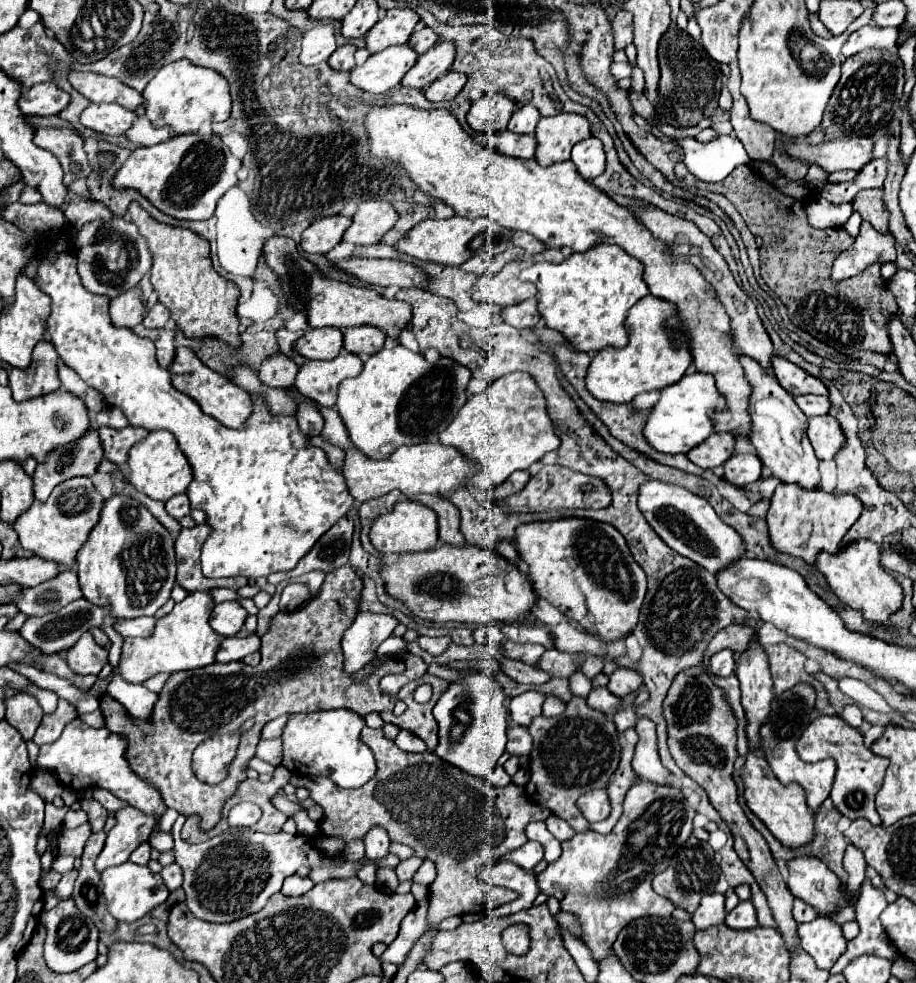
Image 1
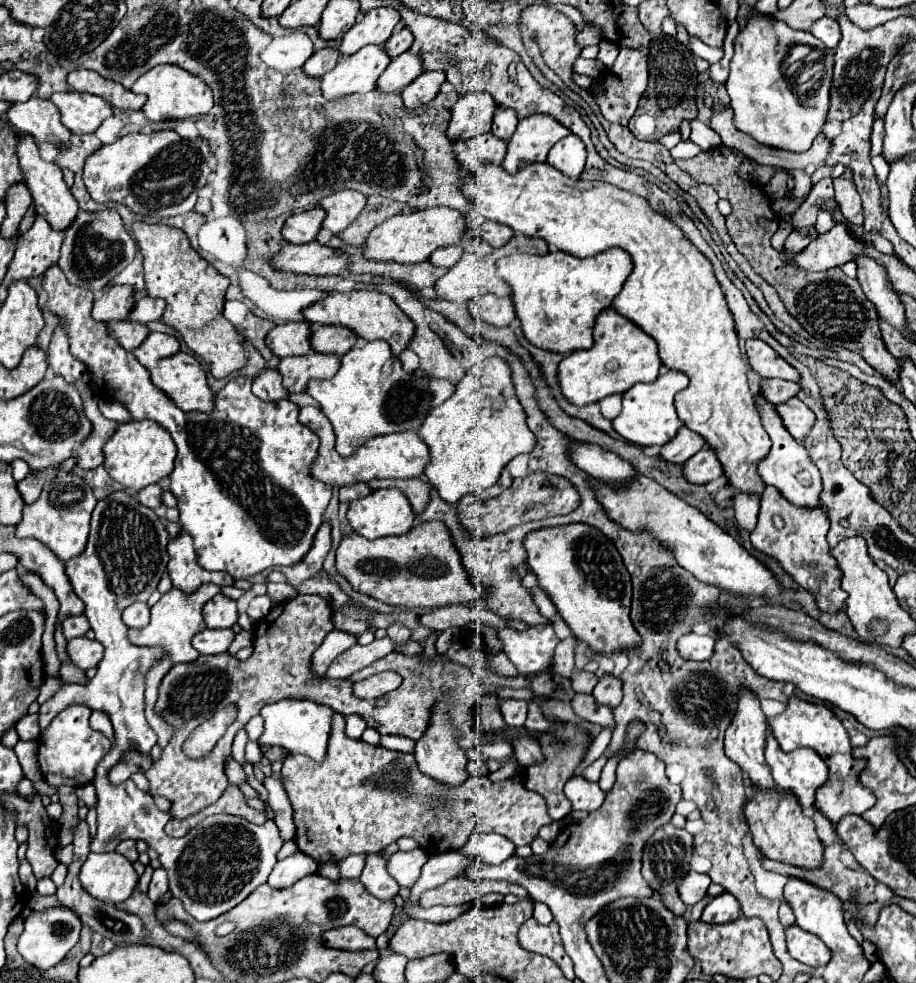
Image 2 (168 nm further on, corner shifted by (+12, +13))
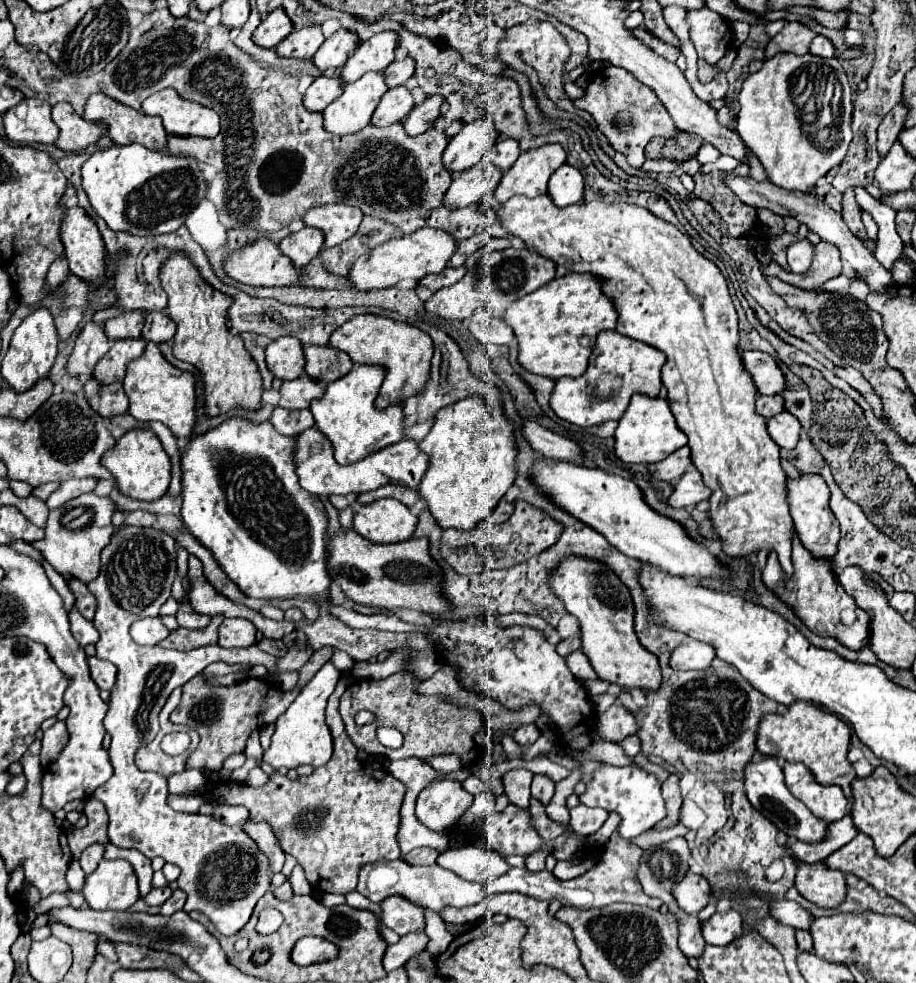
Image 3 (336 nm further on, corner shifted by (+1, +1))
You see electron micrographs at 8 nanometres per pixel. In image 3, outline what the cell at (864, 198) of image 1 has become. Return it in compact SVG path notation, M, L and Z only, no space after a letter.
M848 188L848 190L844 192L844 198L842 198L842 218L844 218L844 222L846 222L848 228L850 228L850 232L852 232L856 238L860 238L860 240L866 238L866 228L864 228L862 218L860 218L860 206L856 204L854 190L852 190L852 188Z

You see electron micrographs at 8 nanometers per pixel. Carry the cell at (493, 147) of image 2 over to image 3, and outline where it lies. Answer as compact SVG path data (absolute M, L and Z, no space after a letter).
M478 162L472 170L452 176L452 184L446 190L442 204L446 204L448 210L478 204L486 194L496 190L500 178L502 178L500 170L484 162Z

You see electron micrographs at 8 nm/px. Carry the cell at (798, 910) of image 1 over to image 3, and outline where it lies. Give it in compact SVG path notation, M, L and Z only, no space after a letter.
M796 930L796 940L802 952L812 952L812 936L808 930Z

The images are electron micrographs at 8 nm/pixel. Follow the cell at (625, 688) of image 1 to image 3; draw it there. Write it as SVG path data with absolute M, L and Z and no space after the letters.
M614 704L604 714L598 716L596 732L602 740L618 744L624 738L634 736L638 732L638 724L636 724L636 718L624 706Z

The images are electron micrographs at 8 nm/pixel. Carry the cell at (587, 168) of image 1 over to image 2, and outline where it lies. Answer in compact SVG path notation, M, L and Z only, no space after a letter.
M575 134L561 138L547 156L547 162L569 178L577 178L583 172L585 160L587 160L587 148L583 146L583 140Z

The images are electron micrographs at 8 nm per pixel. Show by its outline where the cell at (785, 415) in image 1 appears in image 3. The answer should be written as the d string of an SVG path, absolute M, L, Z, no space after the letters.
M810 474L810 476L800 476L798 480L788 480L788 502L796 526L796 536L800 538L802 546L810 550L810 554L818 560L834 560L834 554L838 552L840 526L828 506L828 500L830 500L830 490L820 476Z

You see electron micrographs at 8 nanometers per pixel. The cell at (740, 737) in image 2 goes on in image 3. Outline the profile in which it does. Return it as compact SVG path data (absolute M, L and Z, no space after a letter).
M762 756L760 762L750 762L746 766L746 794L748 800L752 802L754 808L758 808L778 830L786 832L788 836L794 836L802 842L820 842L822 838L826 838L826 822L820 820L818 816L814 816L800 800L796 800L790 790L784 784L784 774L782 768L778 766L778 762L774 758Z

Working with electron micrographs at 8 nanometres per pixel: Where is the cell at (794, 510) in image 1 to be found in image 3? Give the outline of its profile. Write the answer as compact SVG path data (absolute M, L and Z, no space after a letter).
M794 536L792 542L792 562L794 562L794 576L790 580L784 580L780 562L774 552L768 554L768 564L762 572L762 582L764 586L776 594L786 606L794 610L794 614L800 618L806 628L818 636L830 636L836 638L842 646L848 650L862 650L868 644L868 634L870 634L870 616L860 610L854 600L844 592L844 588L838 584L834 572L832 572L832 562L828 560L814 560L810 558L810 552L800 544L798 536Z

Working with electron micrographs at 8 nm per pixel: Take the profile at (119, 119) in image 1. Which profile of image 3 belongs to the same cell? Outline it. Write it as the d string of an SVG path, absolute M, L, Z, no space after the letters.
M60 102L52 106L52 120L60 128L54 146L66 152L80 152L90 144L96 144L96 140L104 134L102 132L104 126L78 118L78 114L72 110L68 102Z

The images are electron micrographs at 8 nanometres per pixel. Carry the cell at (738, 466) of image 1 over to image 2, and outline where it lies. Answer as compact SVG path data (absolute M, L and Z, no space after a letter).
M705 446L703 450L699 450L683 466L683 472L685 472L685 478L689 482L695 482L695 484L707 484L707 482L723 476L721 462L719 462L715 450L711 450L711 446Z

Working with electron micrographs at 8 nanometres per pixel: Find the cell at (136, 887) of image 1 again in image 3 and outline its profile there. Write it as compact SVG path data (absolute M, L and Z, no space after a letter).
M102 860L98 868L86 876L82 896L92 910L128 910L140 898L134 868L126 860Z

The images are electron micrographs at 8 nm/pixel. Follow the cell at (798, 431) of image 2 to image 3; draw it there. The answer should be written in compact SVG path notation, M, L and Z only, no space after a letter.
M782 412L776 414L772 418L766 420L766 430L770 434L770 438L784 450L792 450L798 442L798 434L800 434L800 422L790 414L790 412Z

